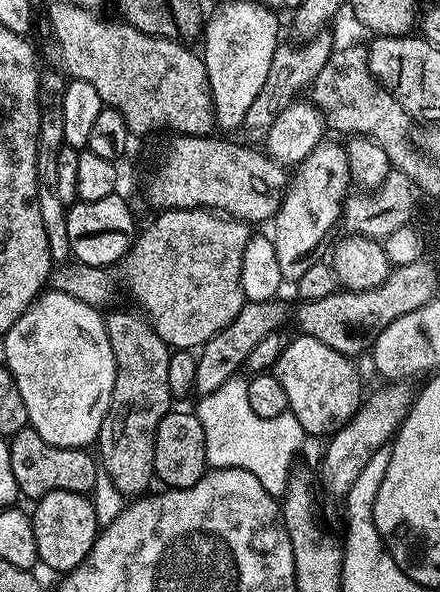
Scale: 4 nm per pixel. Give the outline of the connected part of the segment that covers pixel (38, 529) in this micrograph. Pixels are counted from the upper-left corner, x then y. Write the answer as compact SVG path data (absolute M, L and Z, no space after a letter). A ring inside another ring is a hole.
M52 491L36 500L34 507L37 508L32 508L31 514L38 560L42 564L46 563L53 571L73 572L91 553L99 534L92 498L70 491Z

